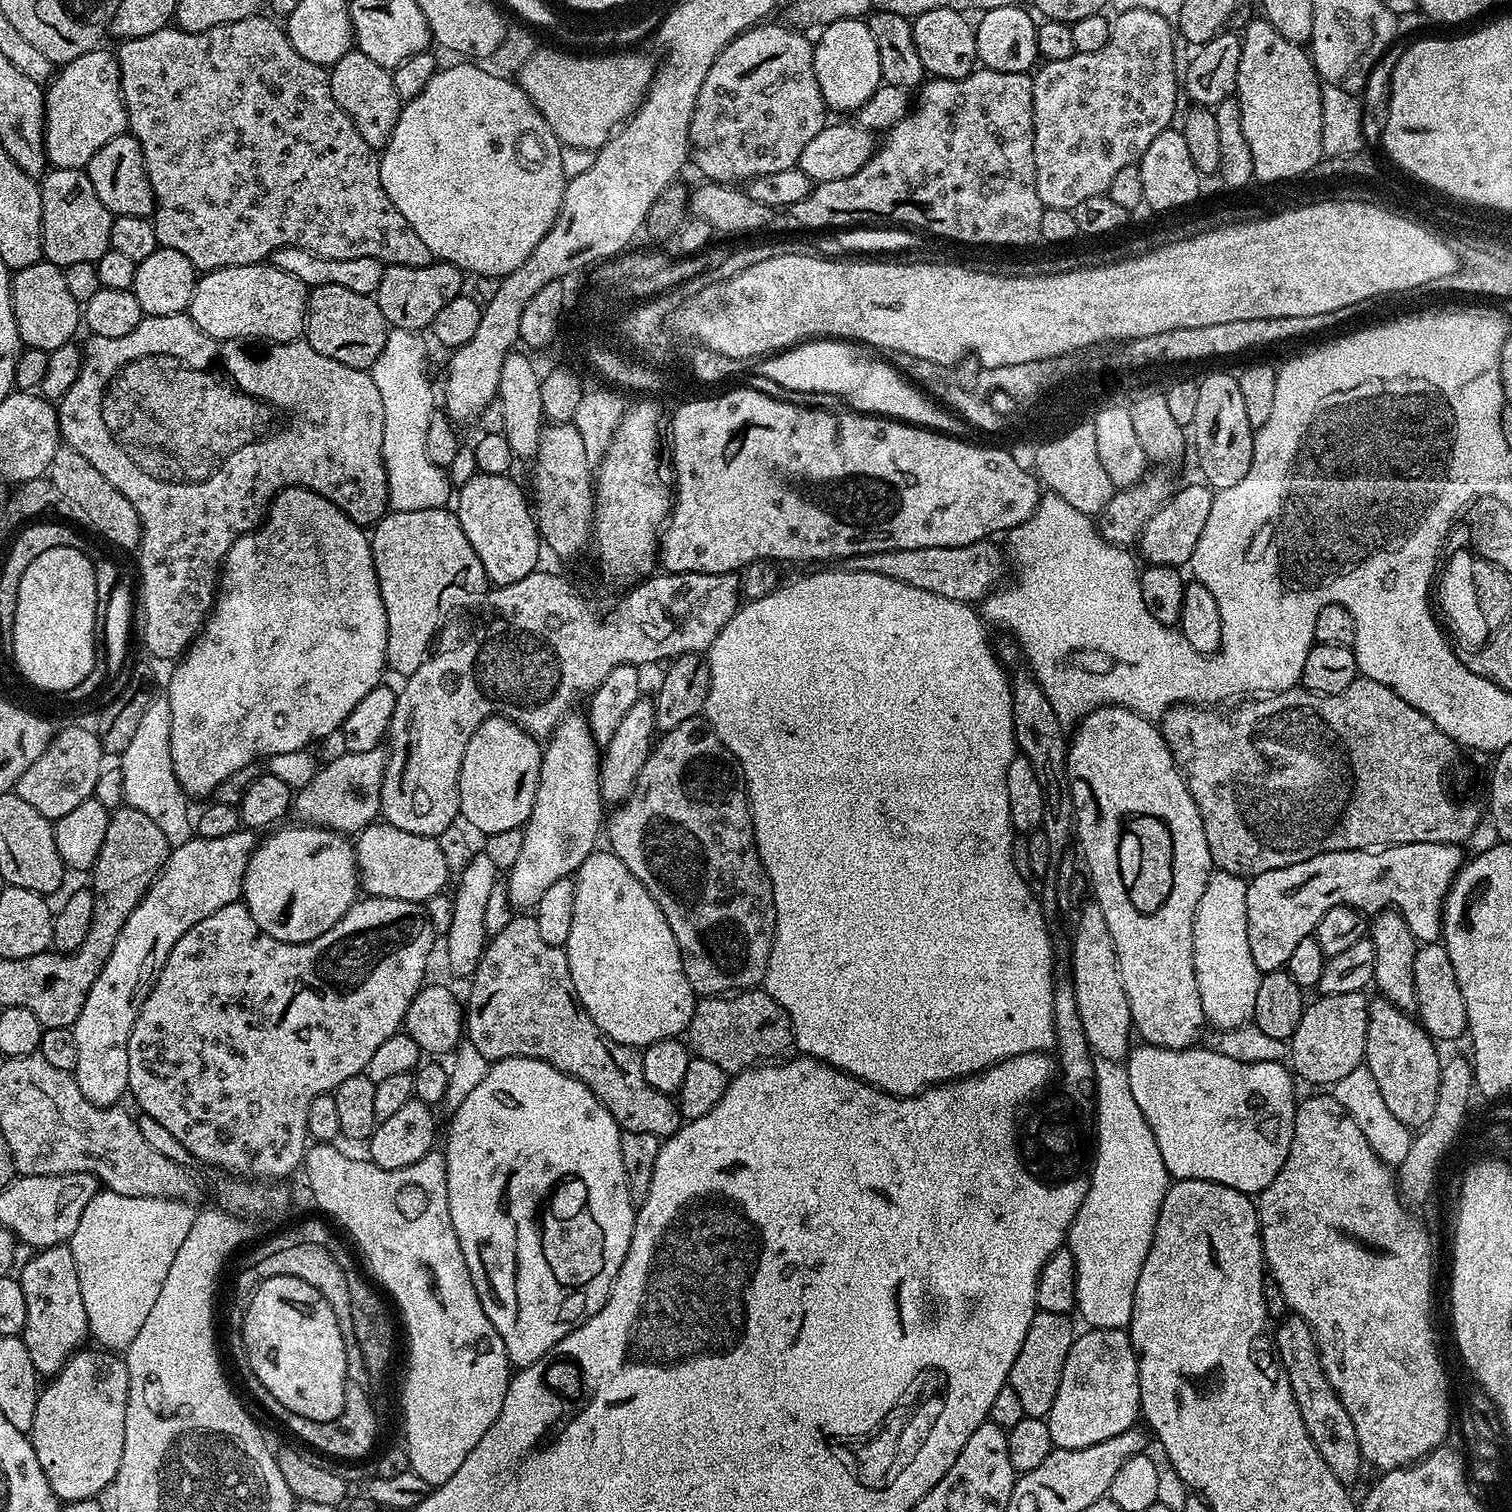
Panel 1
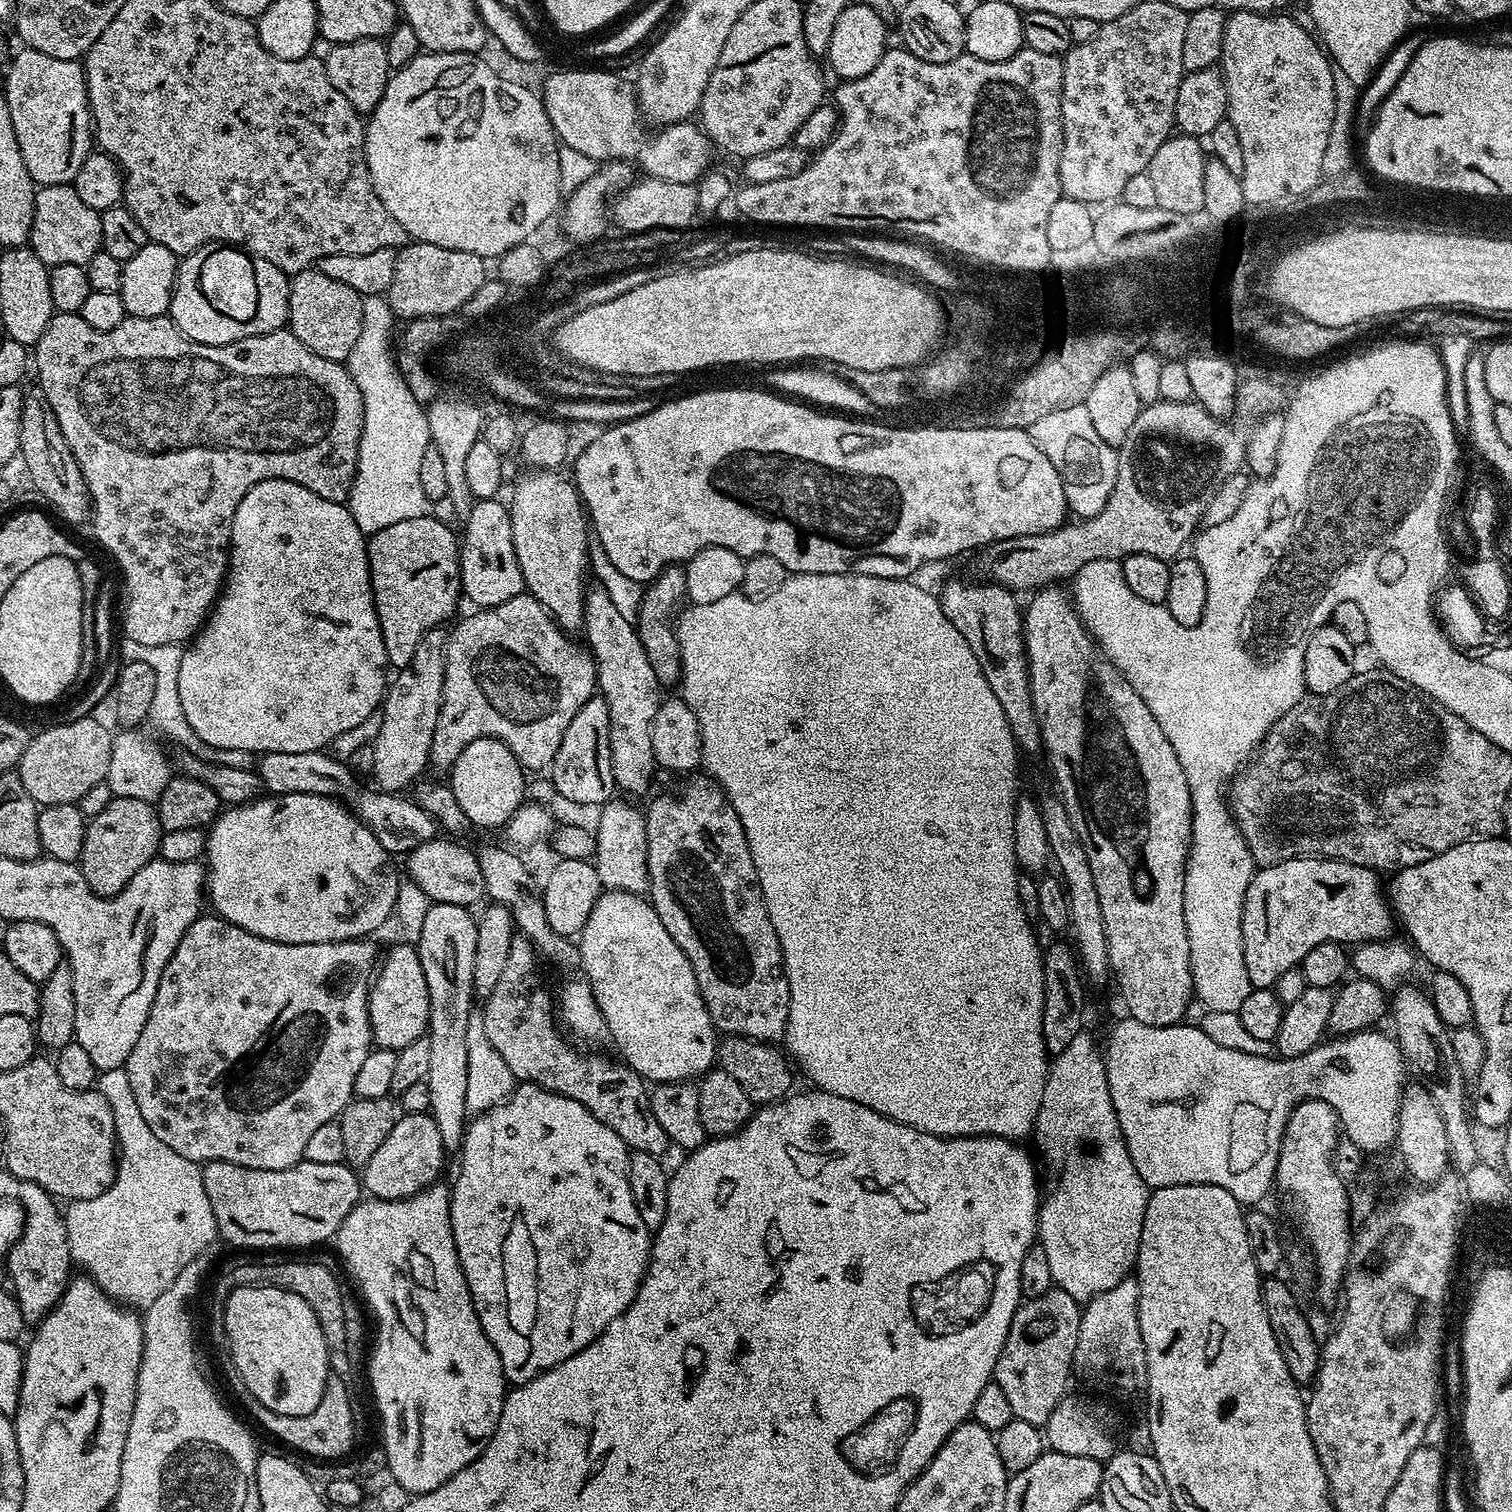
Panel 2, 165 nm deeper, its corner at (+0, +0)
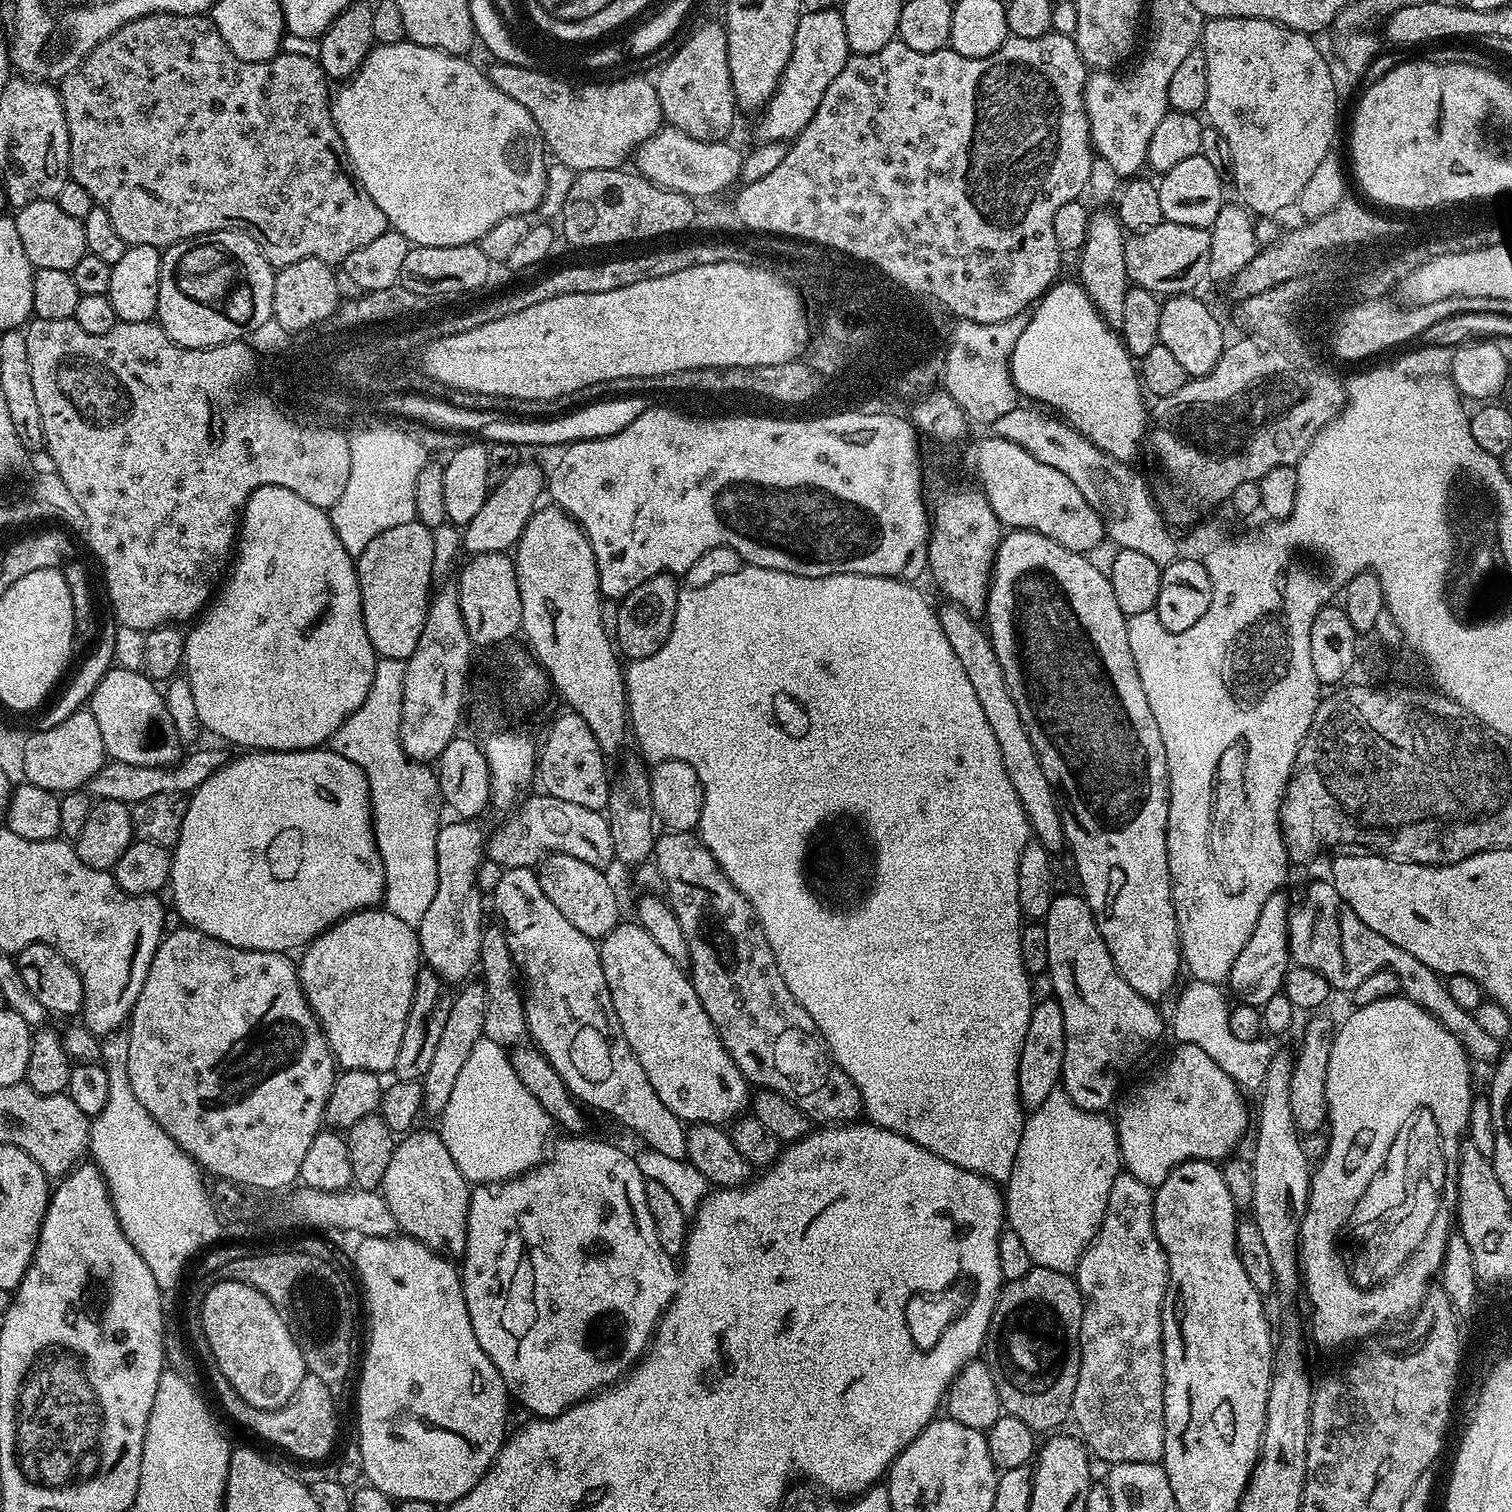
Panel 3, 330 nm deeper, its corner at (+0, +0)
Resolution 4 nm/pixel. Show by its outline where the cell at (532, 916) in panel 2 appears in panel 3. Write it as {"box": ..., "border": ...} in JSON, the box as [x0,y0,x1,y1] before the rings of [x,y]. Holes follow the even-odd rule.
{"box":[490,868,685,1159],"border":[[[505,868],[490,900],[496,903],[508,953],[526,989],[523,997],[529,1037],[554,1066],[568,1093],[581,1105],[589,1104],[622,1127],[637,1132],[649,1149],[661,1151],[669,1158],[685,1159],[685,1121],[662,1106],[662,1098],[654,1094],[642,1062],[638,1062],[630,1042],[626,1042],[626,1034],[622,1034],[606,986],[606,974],[602,974],[597,941],[582,934],[546,898],[539,875],[531,868]]]}

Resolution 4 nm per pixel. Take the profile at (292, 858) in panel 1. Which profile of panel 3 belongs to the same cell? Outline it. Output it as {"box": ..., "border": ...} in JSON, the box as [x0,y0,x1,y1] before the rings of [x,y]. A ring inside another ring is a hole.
{"box":[170,747,384,953],"border":[[[331,747],[313,748],[307,753],[312,763],[312,788],[300,788],[300,759],[298,752],[262,752],[248,750],[243,754],[233,755],[202,786],[198,786],[187,797],[188,809],[186,818],[182,818],[182,830],[178,834],[178,842],[171,849],[172,879],[170,893],[172,904],[187,927],[198,930],[202,934],[210,934],[210,938],[218,938],[218,942],[226,942],[242,950],[262,950],[263,952],[291,953],[291,948],[303,949],[321,936],[330,926],[337,924],[342,918],[360,912],[363,908],[377,907],[384,898],[384,867],[382,858],[376,849],[376,836],[372,833],[372,799],[368,793],[368,779],[362,769],[350,758],[333,752]]]}

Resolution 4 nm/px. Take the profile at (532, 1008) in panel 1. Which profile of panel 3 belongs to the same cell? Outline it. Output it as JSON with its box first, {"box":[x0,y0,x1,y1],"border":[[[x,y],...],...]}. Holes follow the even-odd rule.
{"box":[478,926,577,1124],"border":[[[499,926],[485,927],[481,931],[478,968],[479,971],[484,971],[482,983],[484,993],[488,995],[484,1036],[496,1044],[504,1045],[505,1049],[511,1050],[510,1059],[513,1066],[516,1067],[516,1073],[522,1086],[526,1086],[526,1090],[530,1090],[530,1094],[534,1094],[534,1098],[538,1098],[538,1102],[548,1111],[548,1115],[552,1117],[553,1121],[560,1123],[561,1120],[564,1124],[570,1123],[577,1105],[574,1103],[574,1097],[568,1093],[568,1088],[562,1082],[562,1078],[554,1070],[554,1066],[550,1066],[550,1062],[535,1046],[516,1048],[523,1040],[529,1039],[528,1019],[524,1013],[524,997],[518,987],[518,972],[512,963],[512,955],[508,953],[503,928]]]}

